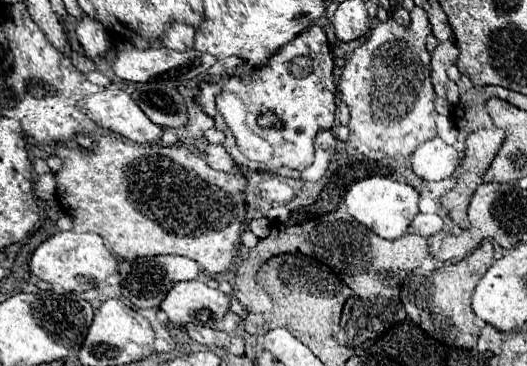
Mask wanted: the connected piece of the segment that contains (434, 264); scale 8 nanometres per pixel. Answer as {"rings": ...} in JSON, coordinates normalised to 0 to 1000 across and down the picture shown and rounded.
{"rings":[[[917,661],[890,699],[871,716],[846,721],[829,705],[831,689],[814,689],[797,730],[769,749],[761,770],[761,825],[776,858],[776,869],[795,885],[818,923],[867,951],[901,951],[909,923],[905,863],[894,842],[894,809],[913,765],[913,754],[939,716],[935,667]]]}

